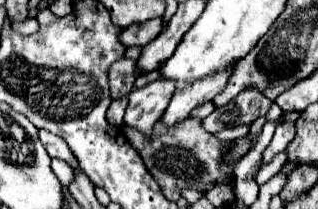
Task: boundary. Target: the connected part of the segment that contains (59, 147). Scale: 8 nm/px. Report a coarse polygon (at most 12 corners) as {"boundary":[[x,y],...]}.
{"boundary":[[39,130],[39,138],[51,158],[63,158],[77,168],[75,156],[57,134]]}

